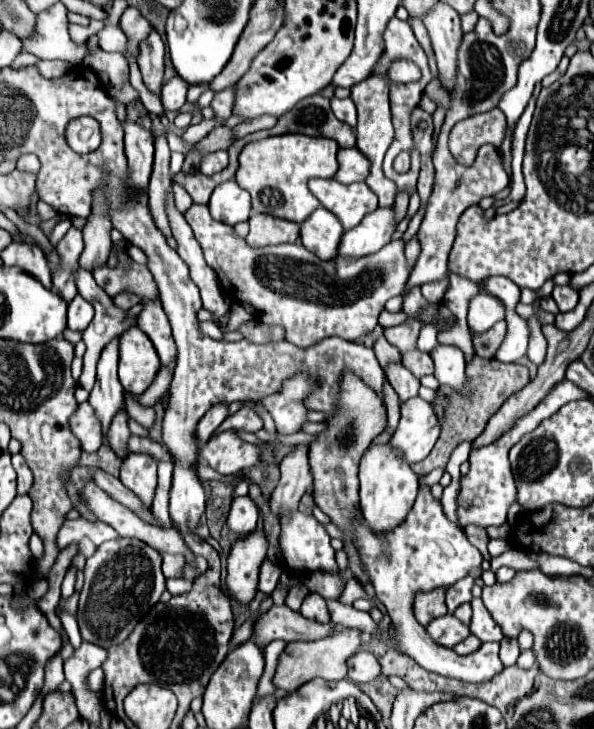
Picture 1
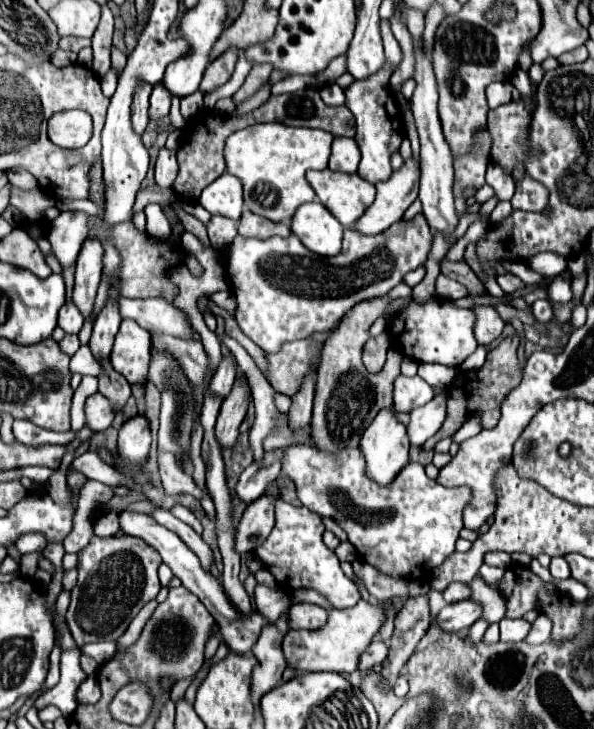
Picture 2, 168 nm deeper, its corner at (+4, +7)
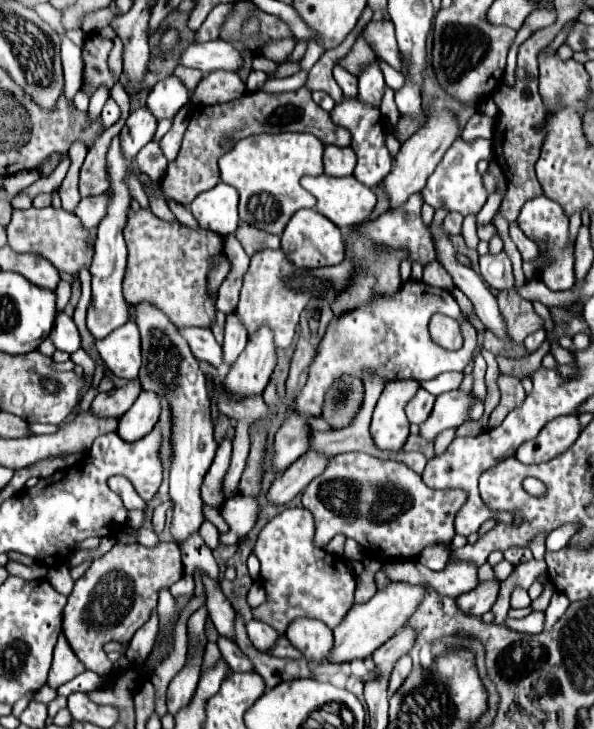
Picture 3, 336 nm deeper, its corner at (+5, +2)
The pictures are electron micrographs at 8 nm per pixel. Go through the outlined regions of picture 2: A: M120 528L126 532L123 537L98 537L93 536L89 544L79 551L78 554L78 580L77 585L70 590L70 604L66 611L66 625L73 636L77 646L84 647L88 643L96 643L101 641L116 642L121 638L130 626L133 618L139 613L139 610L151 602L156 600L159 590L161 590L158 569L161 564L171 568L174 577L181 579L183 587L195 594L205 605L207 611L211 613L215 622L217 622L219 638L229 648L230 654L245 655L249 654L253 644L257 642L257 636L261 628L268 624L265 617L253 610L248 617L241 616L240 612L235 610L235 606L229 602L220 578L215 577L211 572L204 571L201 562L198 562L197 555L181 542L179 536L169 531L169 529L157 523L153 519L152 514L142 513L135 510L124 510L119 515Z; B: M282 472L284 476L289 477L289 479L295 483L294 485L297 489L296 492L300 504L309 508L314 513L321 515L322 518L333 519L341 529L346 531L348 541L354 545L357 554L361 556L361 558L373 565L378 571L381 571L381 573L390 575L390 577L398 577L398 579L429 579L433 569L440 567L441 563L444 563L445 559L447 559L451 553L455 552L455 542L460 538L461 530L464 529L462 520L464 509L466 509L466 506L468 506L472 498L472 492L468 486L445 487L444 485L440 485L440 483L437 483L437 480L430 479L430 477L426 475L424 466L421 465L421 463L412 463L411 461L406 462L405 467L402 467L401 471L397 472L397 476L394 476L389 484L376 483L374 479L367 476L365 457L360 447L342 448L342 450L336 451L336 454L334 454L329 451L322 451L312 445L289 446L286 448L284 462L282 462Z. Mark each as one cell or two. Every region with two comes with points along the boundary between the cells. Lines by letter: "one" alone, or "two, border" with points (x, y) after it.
A: two, border (126, 535), (131, 534), (143, 538), (160, 555), (162, 563)
B: one

